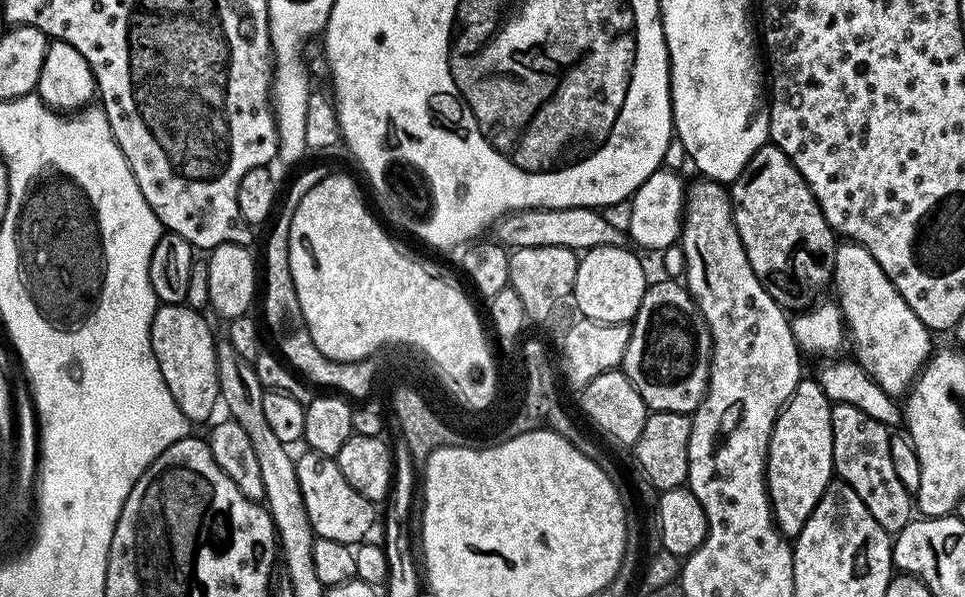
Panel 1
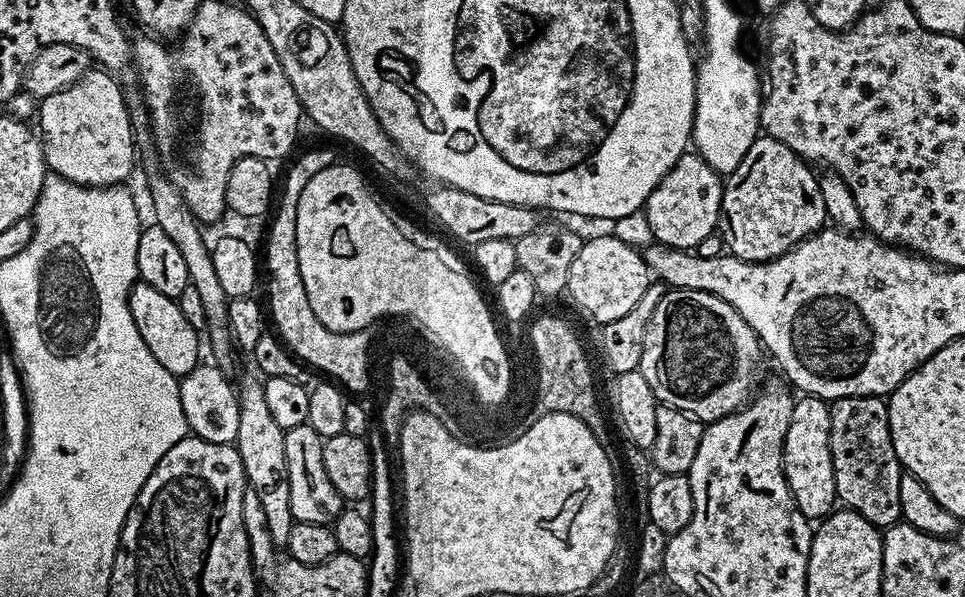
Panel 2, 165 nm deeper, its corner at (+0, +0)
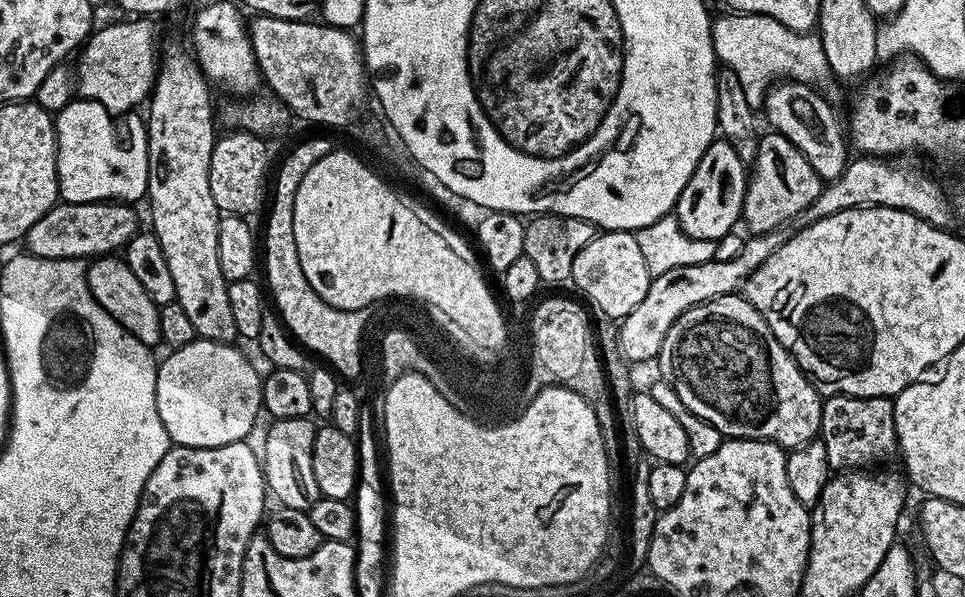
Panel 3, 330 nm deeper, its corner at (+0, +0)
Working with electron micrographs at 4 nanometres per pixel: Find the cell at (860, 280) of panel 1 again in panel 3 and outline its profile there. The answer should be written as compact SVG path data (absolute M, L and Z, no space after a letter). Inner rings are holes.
M789 78L774 83L765 94L762 112L768 115L767 127L790 138L790 142L802 150L810 166L814 166L814 174L818 174L821 181L837 180L842 170L846 170L850 159L850 142L846 137L845 125L841 117L840 120L836 117L837 109L829 105L812 86Z

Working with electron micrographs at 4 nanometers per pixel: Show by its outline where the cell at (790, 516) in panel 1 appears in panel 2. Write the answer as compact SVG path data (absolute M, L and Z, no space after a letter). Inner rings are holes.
M804 394L793 403L790 430L786 430L784 443L784 477L798 510L802 510L810 522L823 520L837 507L834 466L830 454L829 401Z

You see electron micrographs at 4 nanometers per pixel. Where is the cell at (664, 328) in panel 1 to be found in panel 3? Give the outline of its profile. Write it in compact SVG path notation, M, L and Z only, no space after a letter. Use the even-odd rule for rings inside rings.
M743 295L719 296L713 300L706 301L705 304L694 306L681 314L678 320L674 322L674 326L670 326L670 330L666 330L666 338L660 347L659 364L659 379L664 380L670 386L674 386L674 394L678 394L678 398L682 398L684 405L689 410L694 410L694 414L698 414L698 418L710 422L710 426L714 426L726 438L735 438L737 440L772 440L775 444L780 445L781 448L791 450L801 448L804 444L808 444L809 441L819 437L820 419L822 418L822 410L820 409L822 403L821 393L816 391L815 383L809 380L807 374L798 366L795 358L781 346L778 338L774 338L770 326L762 318L762 314L758 314L755 306L749 300L745 300Z

